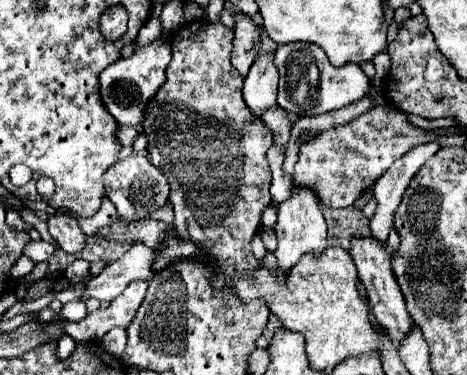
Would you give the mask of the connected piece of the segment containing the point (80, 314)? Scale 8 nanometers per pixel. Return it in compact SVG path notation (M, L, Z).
M82 300L63 304L60 315L68 321L80 321L87 316L86 306Z

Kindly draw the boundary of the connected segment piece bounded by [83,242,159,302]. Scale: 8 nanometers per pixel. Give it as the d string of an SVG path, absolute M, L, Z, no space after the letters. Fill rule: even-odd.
M133 244L123 258L111 262L105 266L105 270L95 276L83 294L85 298L97 298L97 300L113 300L117 298L129 282L133 280L149 280L153 276L153 262L157 260L159 248L145 246L145 244Z

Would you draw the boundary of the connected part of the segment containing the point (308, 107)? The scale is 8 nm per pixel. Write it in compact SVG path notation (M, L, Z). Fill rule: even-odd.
M289 42L281 44L275 52L275 66L279 70L279 96L277 102L283 110L297 116L315 116L325 114L355 100L363 98L369 92L369 78L363 74L359 64L345 64L335 68L329 64L325 52L317 44L307 42Z

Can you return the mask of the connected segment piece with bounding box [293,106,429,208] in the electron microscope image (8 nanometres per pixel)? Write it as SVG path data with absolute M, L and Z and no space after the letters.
M383 106L373 108L371 112L347 124L323 130L313 138L303 140L299 144L299 160L295 164L293 186L313 190L321 204L329 208L351 206L365 188L373 186L375 180L387 168L391 168L397 158L423 142L429 142L429 136L415 128L403 112Z

